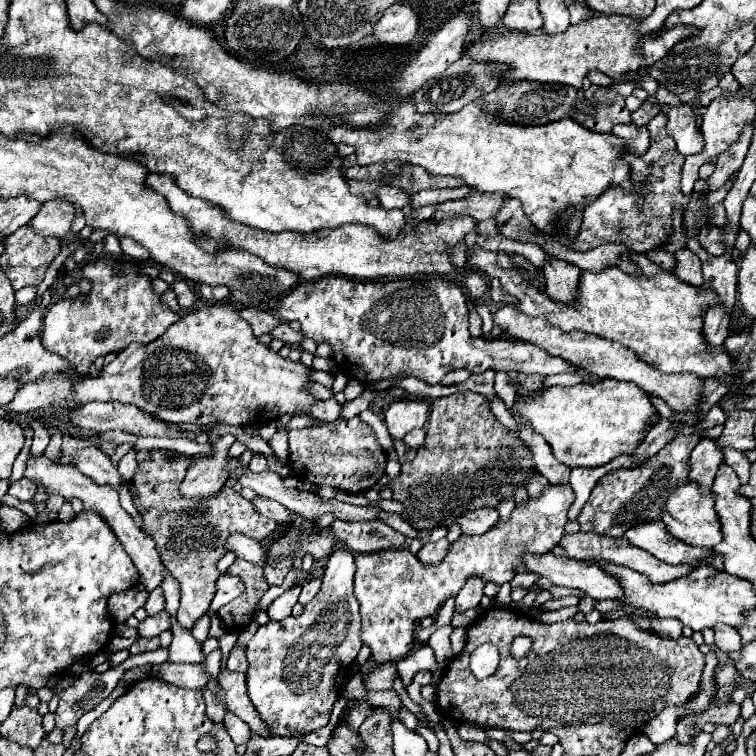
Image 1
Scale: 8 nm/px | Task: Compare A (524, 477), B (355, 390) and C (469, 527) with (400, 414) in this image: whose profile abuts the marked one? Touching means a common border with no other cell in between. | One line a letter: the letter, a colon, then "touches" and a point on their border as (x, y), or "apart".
A: touches (428, 414)
B: apart
C: apart

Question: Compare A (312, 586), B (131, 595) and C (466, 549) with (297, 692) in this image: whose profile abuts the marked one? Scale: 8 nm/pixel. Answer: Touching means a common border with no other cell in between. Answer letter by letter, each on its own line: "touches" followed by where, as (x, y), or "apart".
A: touches (315, 594)
B: apart
C: touches (357, 599)

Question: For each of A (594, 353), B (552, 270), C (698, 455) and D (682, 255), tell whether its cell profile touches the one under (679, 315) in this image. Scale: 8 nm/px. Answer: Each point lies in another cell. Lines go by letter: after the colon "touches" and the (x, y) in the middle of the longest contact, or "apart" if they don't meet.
A: touches (611, 341)
B: touches (564, 303)
C: apart
D: touches (685, 281)

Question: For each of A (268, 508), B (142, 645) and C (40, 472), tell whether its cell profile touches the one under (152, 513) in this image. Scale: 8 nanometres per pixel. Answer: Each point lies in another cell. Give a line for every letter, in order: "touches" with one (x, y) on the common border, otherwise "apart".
A: touches (264, 515)
B: apart
C: touches (155, 546)

